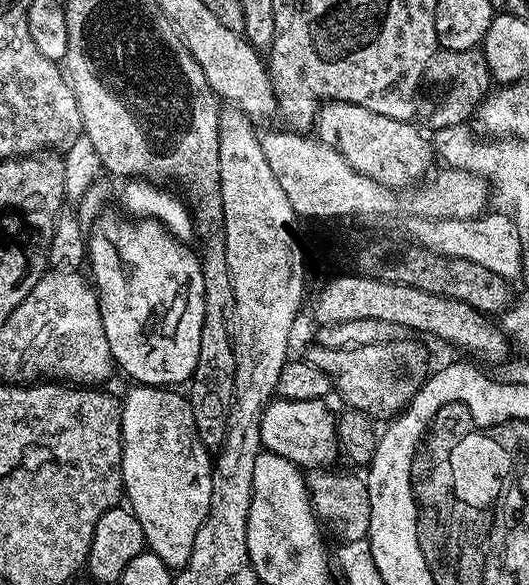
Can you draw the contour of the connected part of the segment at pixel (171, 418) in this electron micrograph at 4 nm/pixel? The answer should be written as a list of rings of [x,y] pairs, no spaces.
[[[144,385],[130,386],[130,391],[126,393],[125,399],[120,400],[121,404],[121,472],[123,473],[123,492],[127,500],[127,506],[133,512],[133,516],[139,521],[139,525],[145,534],[145,542],[148,550],[158,555],[170,569],[180,569],[189,564],[191,549],[195,545],[195,533],[199,533],[199,525],[203,525],[203,517],[207,517],[207,509],[211,505],[211,477],[213,476],[213,463],[211,462],[210,448],[203,445],[199,433],[195,429],[195,417],[189,404],[188,398],[181,395],[180,390],[167,387],[146,387]]]

